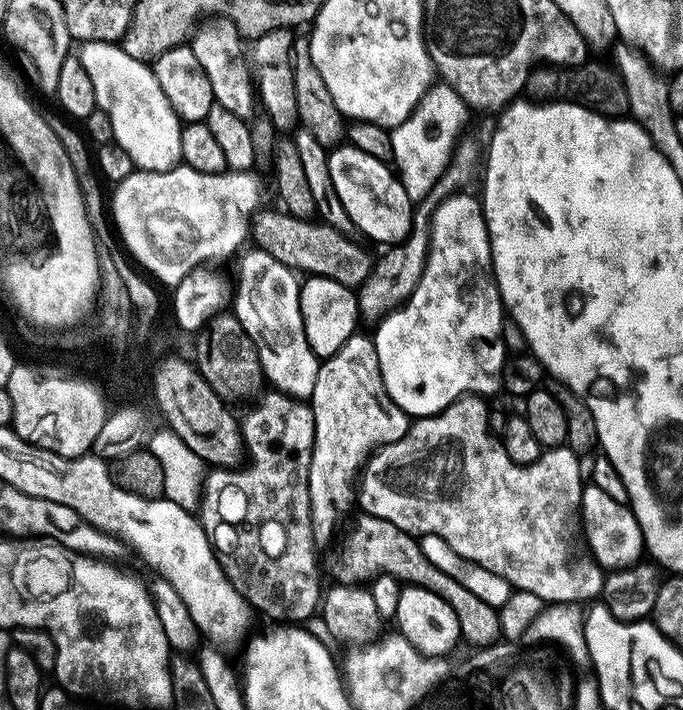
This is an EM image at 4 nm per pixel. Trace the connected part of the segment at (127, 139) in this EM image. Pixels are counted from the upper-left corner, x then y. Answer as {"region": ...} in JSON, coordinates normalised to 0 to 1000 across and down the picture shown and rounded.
{"region":[[[130,56],[116,63],[117,92],[132,104],[142,131],[158,130],[155,154],[165,172],[168,207],[179,210],[208,242],[242,242],[265,230],[266,170],[243,144],[231,110],[212,86],[190,82],[174,61]]]}

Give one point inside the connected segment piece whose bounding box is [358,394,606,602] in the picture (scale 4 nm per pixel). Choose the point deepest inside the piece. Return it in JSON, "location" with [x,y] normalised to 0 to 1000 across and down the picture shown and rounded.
{"location":[656,672]}

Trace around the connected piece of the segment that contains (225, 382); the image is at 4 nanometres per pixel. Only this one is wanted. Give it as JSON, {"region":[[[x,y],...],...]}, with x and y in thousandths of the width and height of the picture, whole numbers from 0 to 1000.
{"region":[[[328,437],[312,445],[297,459],[291,473],[284,504],[286,520],[324,559],[373,559],[388,545],[389,531],[381,514],[381,497],[375,493],[375,485],[360,470],[351,449],[338,438]]]}

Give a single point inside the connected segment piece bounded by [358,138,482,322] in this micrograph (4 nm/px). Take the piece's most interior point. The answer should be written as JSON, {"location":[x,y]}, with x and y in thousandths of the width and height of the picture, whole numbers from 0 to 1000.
{"location":[575,392]}

